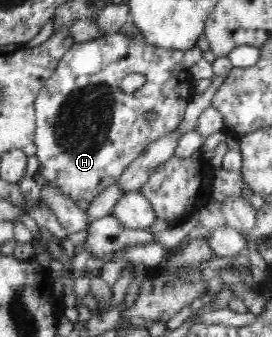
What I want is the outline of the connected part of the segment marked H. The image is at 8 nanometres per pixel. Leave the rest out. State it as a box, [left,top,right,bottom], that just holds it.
[33,32,195,201]

